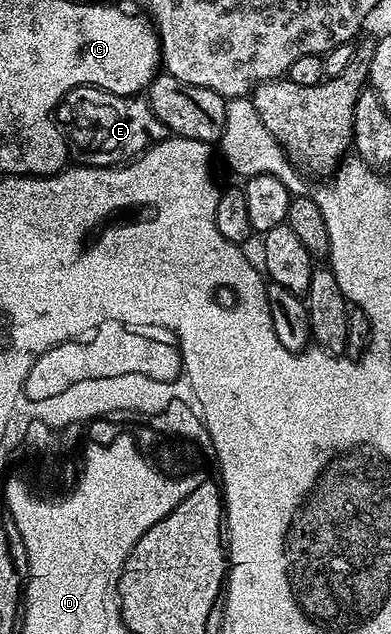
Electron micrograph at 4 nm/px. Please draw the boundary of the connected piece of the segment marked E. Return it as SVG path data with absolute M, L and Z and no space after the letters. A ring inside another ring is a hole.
M85 85L83 87L72 88L65 95L61 106L62 109L65 108L65 118L68 124L77 128L74 130L72 136L70 134L67 143L69 146L68 157L79 166L110 167L128 161L141 155L152 143L157 143L161 139L164 139L167 134L167 129L155 118L154 112L149 106L148 99L143 96L127 99L118 93L103 91L101 88Z

